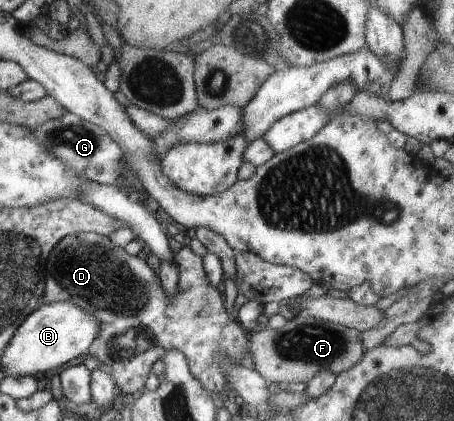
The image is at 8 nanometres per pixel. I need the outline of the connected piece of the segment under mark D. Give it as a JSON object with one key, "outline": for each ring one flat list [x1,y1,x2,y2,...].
{"outline":[[94,232,68,234,49,251,44,268,45,289,40,302,68,302,93,315,98,322,98,331,86,353,102,365,110,367,110,375,119,393,127,398,134,397,143,390,144,381,151,373,150,367,168,350,175,349,182,353,190,373,212,394,227,389,227,379,215,362,215,352,225,352,227,359,233,364,239,364,240,359,249,352,248,334,226,314,220,293,206,279,203,257,192,253,188,243,182,239,182,247,173,255,173,261,179,269,177,286,173,294,168,295,160,283,160,278,142,258,131,256,123,247,113,244,108,236]]}

